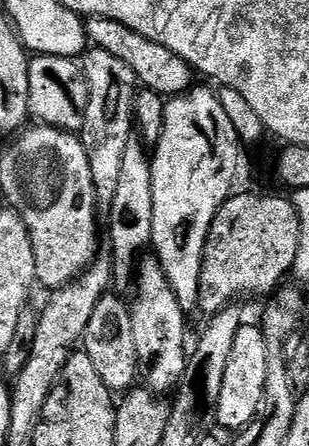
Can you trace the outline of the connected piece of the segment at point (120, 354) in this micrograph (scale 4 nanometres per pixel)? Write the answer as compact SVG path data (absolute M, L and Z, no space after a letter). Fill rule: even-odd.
M107 294L96 302L96 310L92 310L92 318L88 322L88 330L83 334L80 344L92 358L92 366L96 366L96 374L108 386L111 394L125 394L139 383L139 369L132 330L131 305L115 294Z

